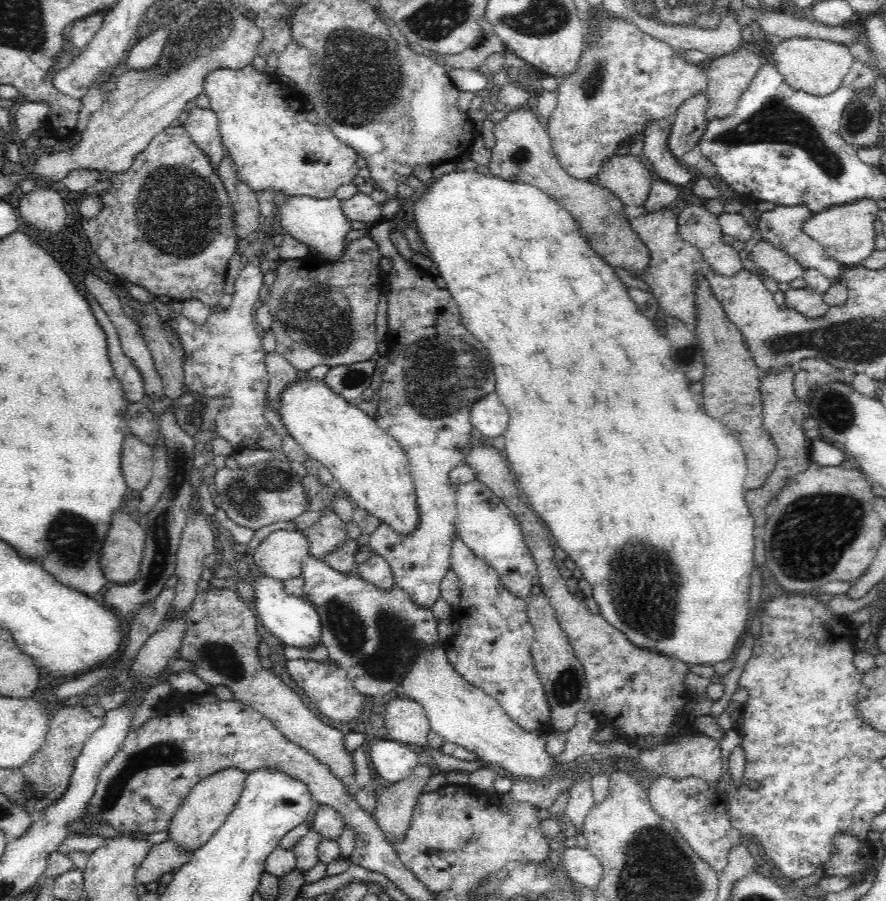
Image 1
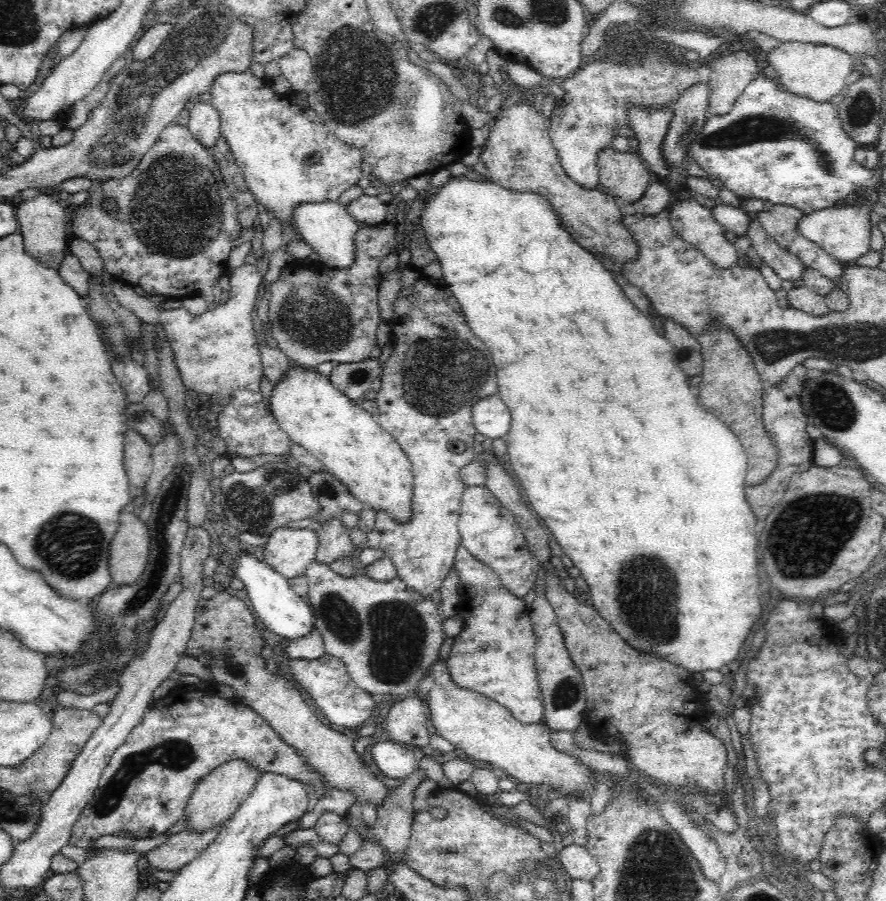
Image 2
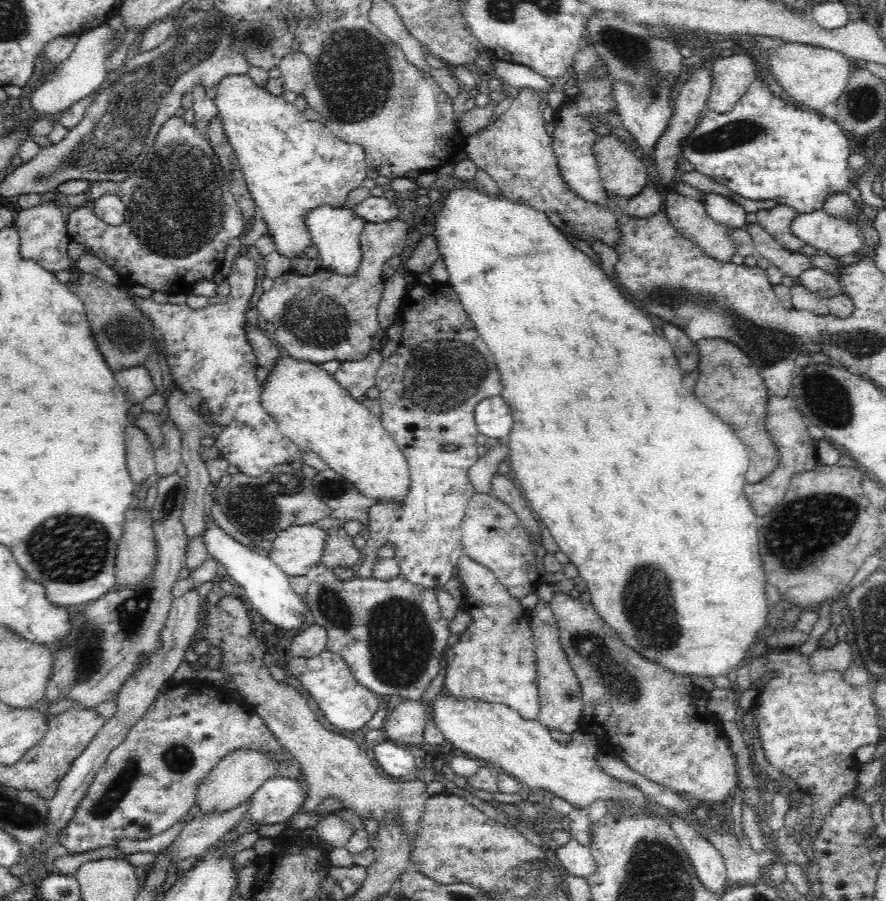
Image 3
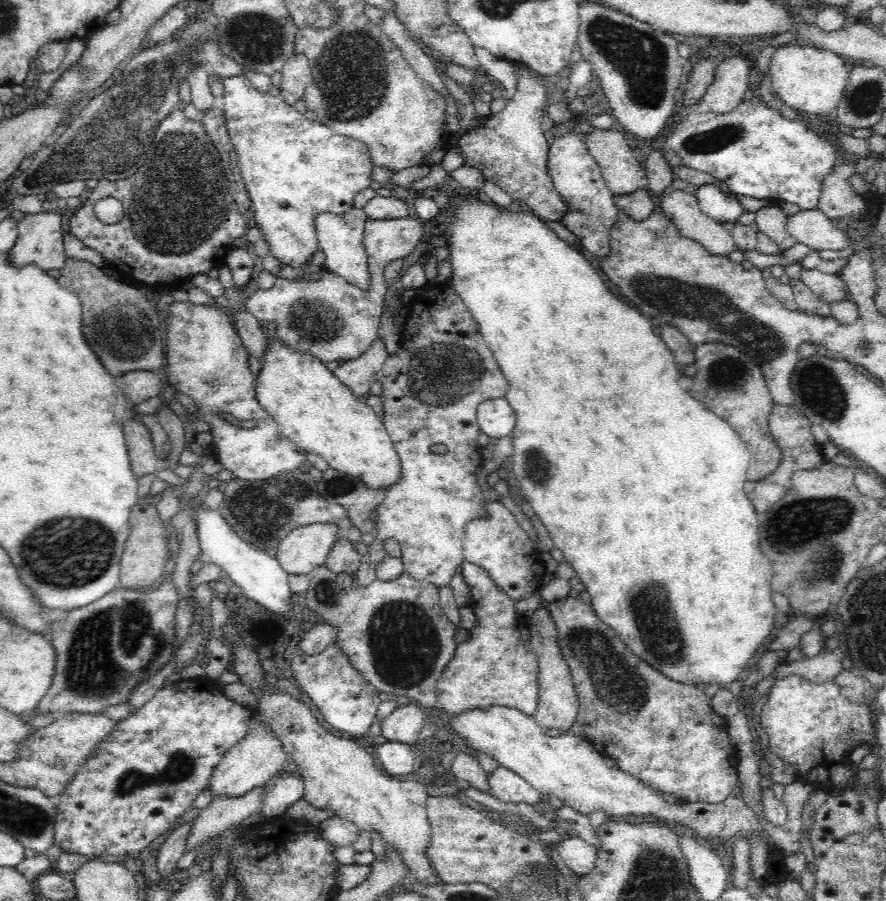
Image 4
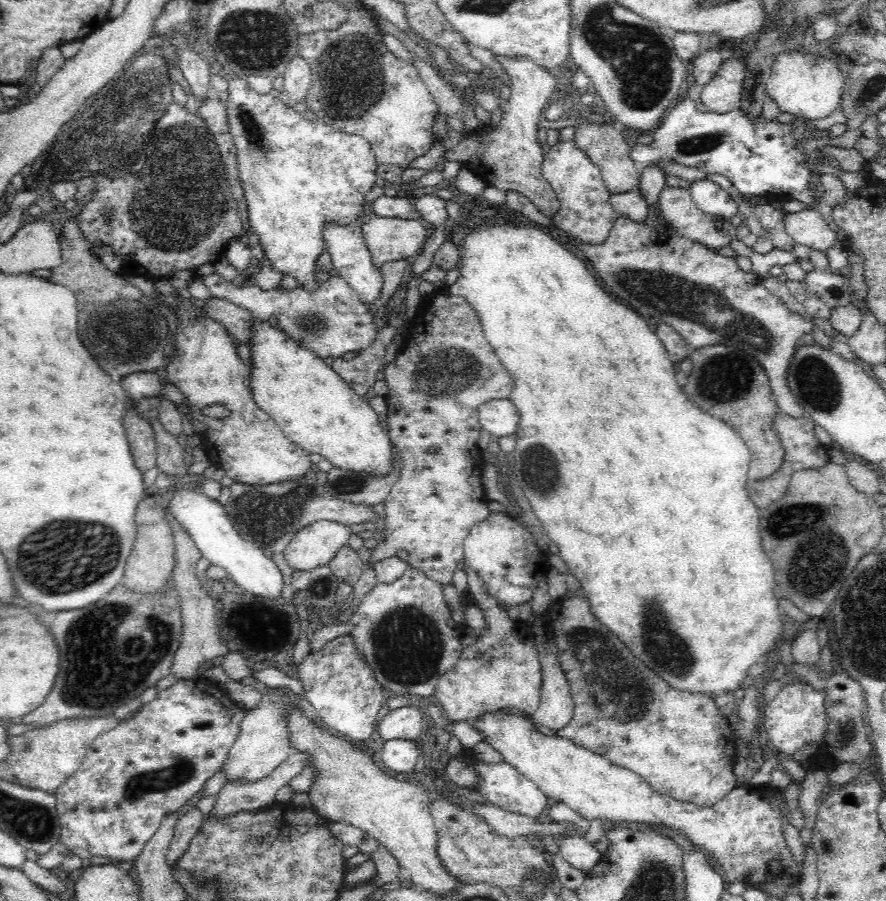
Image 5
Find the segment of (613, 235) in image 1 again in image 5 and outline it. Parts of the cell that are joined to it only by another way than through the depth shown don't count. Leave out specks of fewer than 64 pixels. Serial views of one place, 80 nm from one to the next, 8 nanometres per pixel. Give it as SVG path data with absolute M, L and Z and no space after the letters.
M498 56L496 62L510 79L511 94L506 101L506 111L502 114L501 124L496 129L491 126L478 130L467 139L460 141L452 149L444 150L441 160L434 170L442 172L448 161L460 163L462 169L472 171L484 180L487 186L500 190L516 190L524 194L540 212L549 219L558 212L558 199L548 181L541 173L545 146L538 145L536 132L539 119L544 110L555 99L555 91L564 86L558 80L556 71L546 70L529 56Z

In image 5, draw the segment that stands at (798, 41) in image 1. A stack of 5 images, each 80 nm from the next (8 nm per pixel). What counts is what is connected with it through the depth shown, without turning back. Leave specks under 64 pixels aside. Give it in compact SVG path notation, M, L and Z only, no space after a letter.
M802 52L790 55L784 53L778 55L774 61L770 78L767 78L765 82L765 94L777 104L779 112L788 113L792 118L802 117L808 120L818 120L830 116L836 110L836 106L841 99L845 79L832 59L816 59L810 55L804 55Z

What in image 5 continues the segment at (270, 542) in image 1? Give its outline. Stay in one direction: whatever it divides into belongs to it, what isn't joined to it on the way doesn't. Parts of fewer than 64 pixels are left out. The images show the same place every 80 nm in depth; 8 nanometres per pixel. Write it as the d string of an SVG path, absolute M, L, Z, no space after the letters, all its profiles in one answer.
M316 521L300 529L283 555L293 570L314 570L328 565L352 535L349 527L334 521Z

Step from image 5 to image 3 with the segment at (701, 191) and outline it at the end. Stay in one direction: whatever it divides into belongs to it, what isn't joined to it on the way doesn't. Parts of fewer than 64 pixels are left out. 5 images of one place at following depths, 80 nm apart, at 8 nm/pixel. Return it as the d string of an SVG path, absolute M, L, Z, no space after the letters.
M708 192L702 198L704 209L712 220L716 223L725 225L729 230L748 226L745 222L747 216L742 205L738 205L726 196Z

